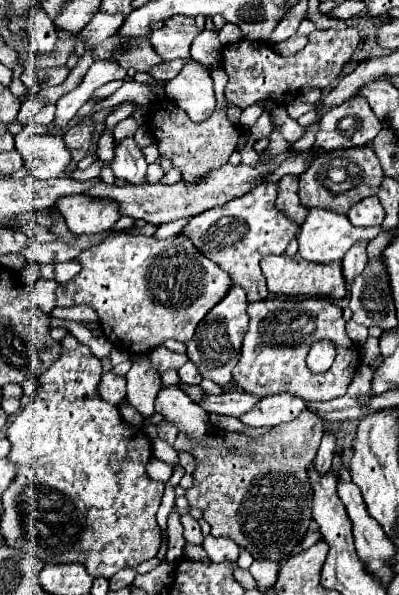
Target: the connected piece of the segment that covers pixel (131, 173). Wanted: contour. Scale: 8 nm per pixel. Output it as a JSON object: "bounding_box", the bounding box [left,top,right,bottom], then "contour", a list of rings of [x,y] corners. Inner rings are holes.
{"bounding_box":[110,136,146,184],"contour":[[[126,136],[122,140],[116,140],[114,160],[110,162],[110,168],[112,168],[116,178],[124,178],[130,184],[142,184],[144,182],[146,158],[144,158],[144,152],[134,142],[134,138]]]}

